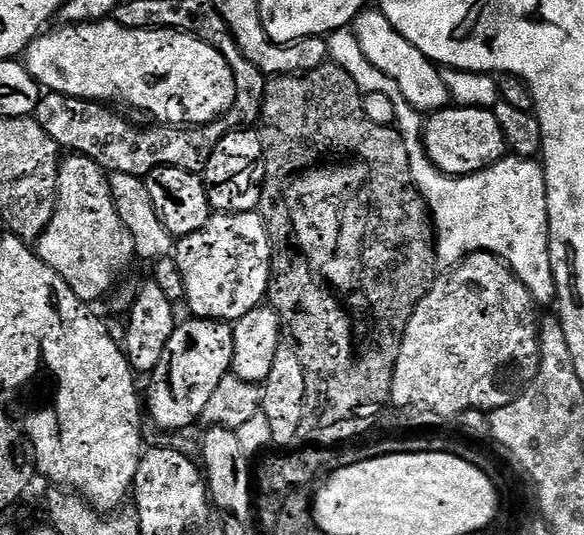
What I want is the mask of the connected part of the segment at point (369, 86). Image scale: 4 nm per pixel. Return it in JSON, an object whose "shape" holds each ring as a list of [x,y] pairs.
{"shape":[[[351,26],[341,27],[340,30],[332,32],[327,36],[328,57],[331,62],[336,63],[359,85],[364,95],[370,93],[383,93],[394,101],[394,113],[396,114],[395,126],[400,132],[402,141],[406,141],[406,153],[410,153],[410,173],[414,177],[414,185],[420,191],[432,213],[432,221],[436,224],[436,261],[441,268],[451,269],[457,263],[465,259],[467,255],[475,251],[489,251],[491,255],[497,255],[511,267],[515,275],[522,281],[522,285],[528,287],[533,299],[541,308],[548,307],[557,302],[556,278],[550,265],[550,249],[548,248],[548,190],[546,189],[546,177],[543,166],[536,159],[519,160],[520,167],[504,167],[497,165],[487,167],[485,171],[478,171],[475,175],[444,175],[428,160],[428,154],[424,148],[424,124],[425,116],[416,111],[402,97],[398,85],[382,73],[382,69],[374,69],[370,61],[362,53],[358,45],[358,37]]]}

